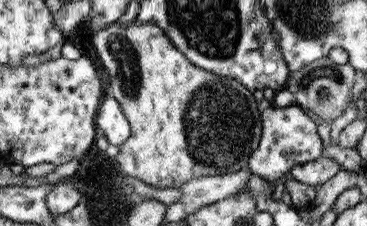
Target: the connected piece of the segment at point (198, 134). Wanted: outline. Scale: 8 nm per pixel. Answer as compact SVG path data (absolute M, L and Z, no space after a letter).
M134 20L122 27L116 22L91 38L110 76L106 93L120 103L130 123L130 136L120 145L121 154L114 158L120 171L156 188L180 188L194 177L220 176L248 169L250 156L262 136L262 117L253 91L240 81L192 64L180 49L176 49L164 29L154 23Z

